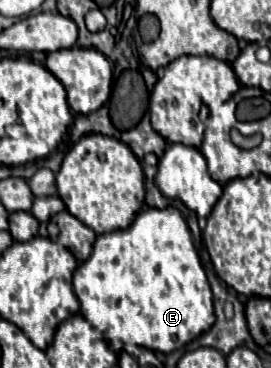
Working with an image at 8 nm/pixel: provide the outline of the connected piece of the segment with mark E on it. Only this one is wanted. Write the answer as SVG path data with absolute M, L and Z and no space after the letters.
M146 208L124 230L96 236L94 250L74 272L81 314L98 330L154 352L182 348L214 324L212 292L192 244L190 228L176 208Z

